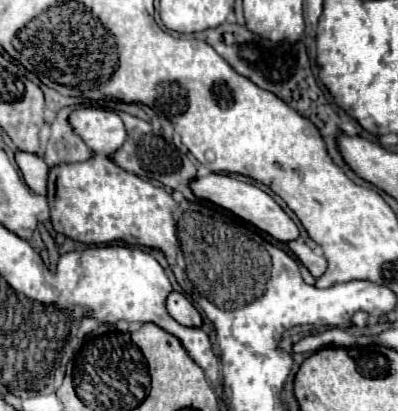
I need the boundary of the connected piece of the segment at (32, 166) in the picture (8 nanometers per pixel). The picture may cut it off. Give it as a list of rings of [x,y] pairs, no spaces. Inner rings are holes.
[[[18,150],[18,166],[22,170],[22,176],[30,190],[36,194],[46,194],[46,178],[48,178],[48,168],[42,156],[30,154],[24,150]]]

